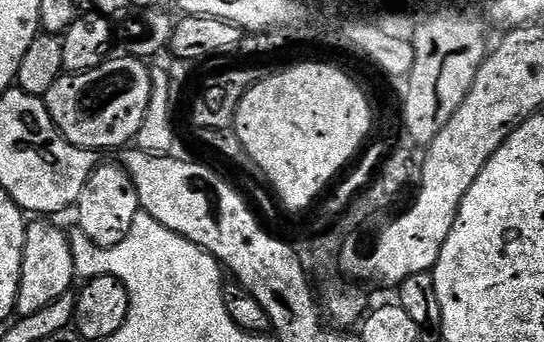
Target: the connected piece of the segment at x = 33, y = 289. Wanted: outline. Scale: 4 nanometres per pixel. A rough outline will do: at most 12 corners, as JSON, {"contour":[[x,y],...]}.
{"contour":[[53,221],[26,226],[18,316],[70,294],[77,270]]}

